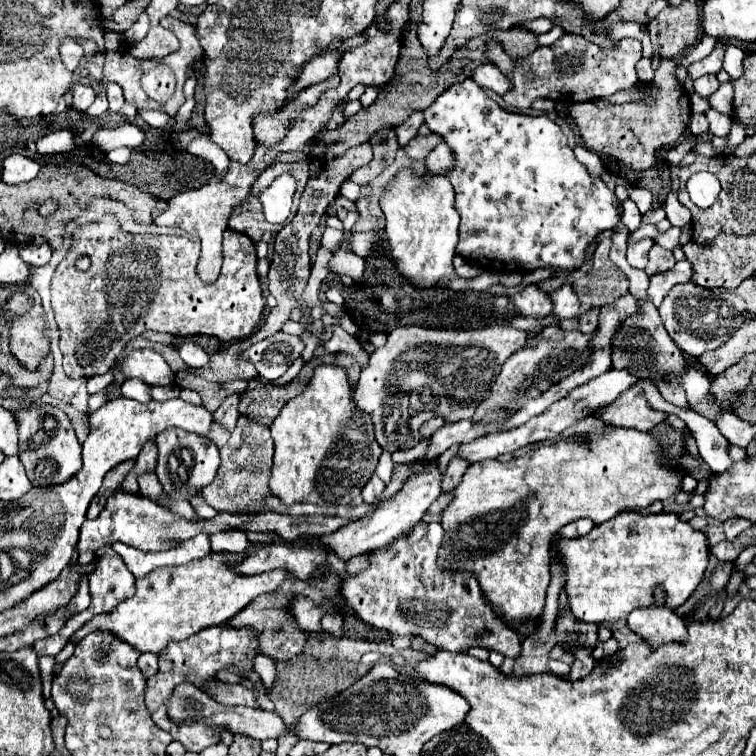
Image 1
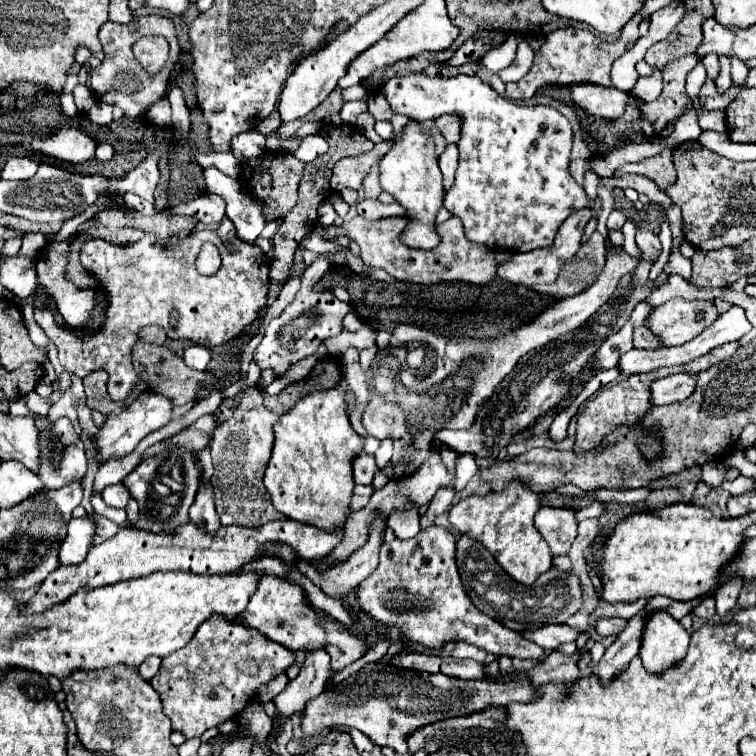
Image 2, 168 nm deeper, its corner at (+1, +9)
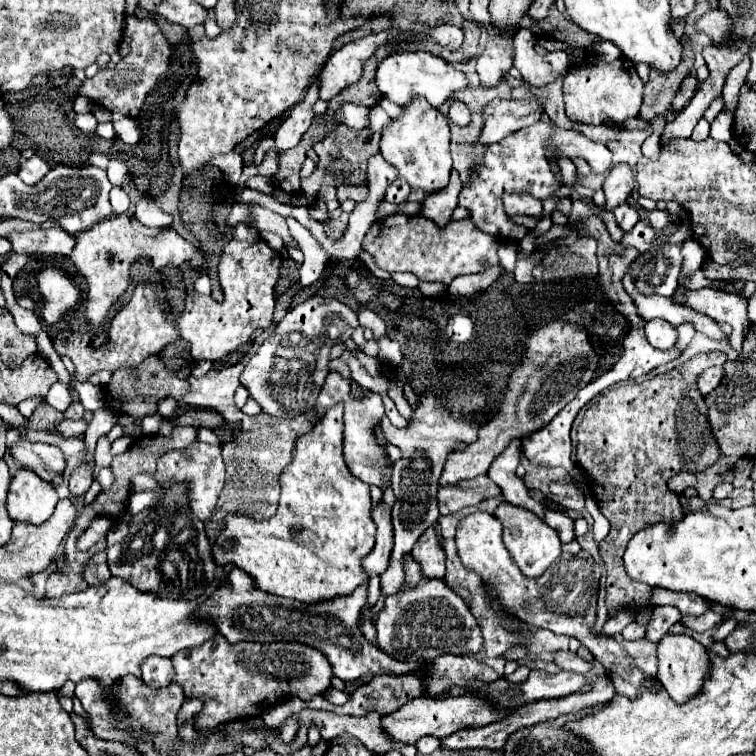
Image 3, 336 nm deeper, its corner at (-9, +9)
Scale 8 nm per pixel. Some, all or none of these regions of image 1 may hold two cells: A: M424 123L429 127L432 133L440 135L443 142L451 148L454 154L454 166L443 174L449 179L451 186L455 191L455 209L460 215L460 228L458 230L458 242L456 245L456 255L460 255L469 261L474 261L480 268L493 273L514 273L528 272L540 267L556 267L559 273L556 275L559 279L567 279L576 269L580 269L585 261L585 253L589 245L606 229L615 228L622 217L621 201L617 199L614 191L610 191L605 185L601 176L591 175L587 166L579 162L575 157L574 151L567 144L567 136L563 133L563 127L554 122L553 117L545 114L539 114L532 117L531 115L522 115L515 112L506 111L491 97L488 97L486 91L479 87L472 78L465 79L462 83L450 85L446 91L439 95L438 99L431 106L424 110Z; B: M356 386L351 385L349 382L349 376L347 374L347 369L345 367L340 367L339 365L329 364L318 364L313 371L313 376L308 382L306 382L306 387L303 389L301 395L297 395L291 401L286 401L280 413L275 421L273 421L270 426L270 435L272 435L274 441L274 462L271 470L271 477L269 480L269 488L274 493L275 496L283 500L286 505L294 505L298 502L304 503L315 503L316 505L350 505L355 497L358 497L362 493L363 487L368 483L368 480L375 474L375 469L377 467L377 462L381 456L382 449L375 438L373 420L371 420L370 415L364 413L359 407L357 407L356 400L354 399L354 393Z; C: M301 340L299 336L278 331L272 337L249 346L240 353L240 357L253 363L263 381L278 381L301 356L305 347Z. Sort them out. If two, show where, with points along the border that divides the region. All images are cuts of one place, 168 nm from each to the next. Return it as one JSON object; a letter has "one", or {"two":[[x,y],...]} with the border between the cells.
{"A":"one","B":"one","C":"one"}

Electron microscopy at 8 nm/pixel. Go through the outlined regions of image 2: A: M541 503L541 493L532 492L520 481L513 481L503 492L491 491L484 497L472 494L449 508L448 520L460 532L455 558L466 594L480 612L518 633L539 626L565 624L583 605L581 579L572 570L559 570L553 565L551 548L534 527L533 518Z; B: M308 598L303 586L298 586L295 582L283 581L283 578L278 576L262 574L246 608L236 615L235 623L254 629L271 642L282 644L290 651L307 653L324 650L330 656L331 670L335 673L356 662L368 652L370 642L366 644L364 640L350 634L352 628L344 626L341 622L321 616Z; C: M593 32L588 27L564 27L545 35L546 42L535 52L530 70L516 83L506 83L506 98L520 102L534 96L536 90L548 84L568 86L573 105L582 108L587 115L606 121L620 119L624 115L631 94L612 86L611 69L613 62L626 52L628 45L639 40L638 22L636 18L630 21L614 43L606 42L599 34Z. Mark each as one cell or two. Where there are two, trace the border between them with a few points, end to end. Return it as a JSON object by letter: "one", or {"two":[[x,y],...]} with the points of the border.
{"A":{"two":[[460,535],[466,533],[472,536],[516,581],[523,585],[532,585],[553,565]]},"B":"one","C":{"two":[[611,86],[584,81],[572,84],[569,87]]}}

